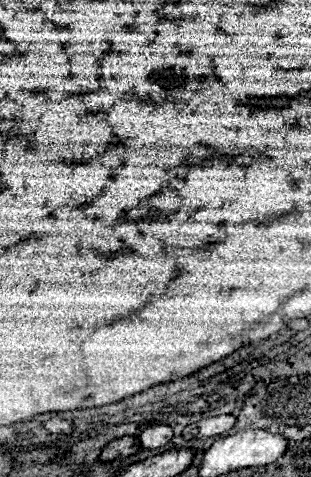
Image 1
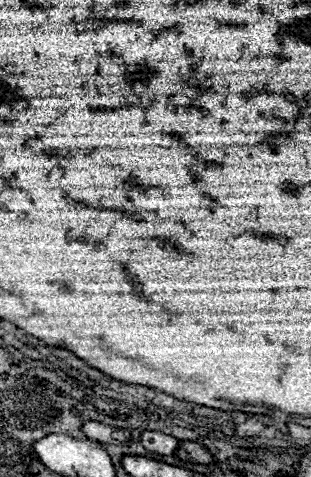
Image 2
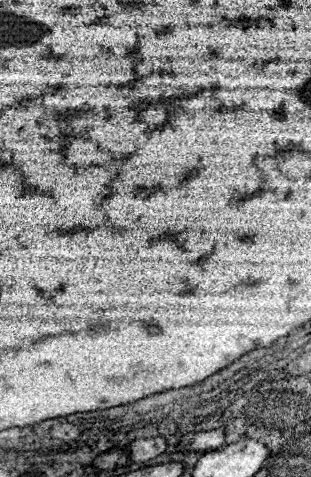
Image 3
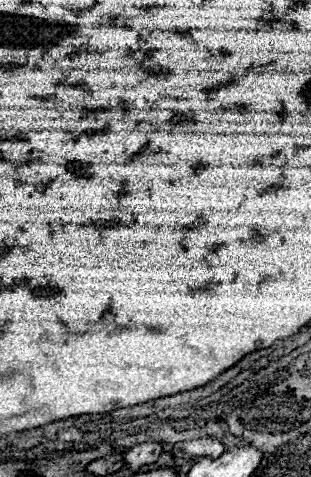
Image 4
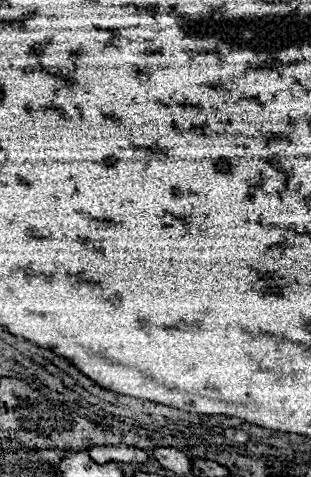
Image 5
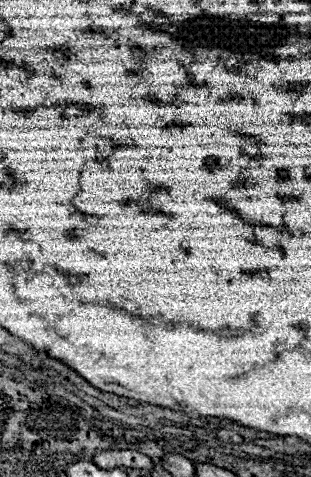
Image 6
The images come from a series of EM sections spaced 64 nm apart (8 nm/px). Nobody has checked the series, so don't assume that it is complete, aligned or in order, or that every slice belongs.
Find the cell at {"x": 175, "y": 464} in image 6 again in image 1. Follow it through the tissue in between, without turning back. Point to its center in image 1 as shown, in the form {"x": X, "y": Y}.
{"x": 158, "y": 436}

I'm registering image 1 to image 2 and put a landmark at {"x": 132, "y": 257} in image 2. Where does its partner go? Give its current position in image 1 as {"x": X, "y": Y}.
{"x": 178, "y": 257}

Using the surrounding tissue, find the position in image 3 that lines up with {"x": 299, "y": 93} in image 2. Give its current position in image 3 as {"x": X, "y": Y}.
{"x": 11, "y": 93}

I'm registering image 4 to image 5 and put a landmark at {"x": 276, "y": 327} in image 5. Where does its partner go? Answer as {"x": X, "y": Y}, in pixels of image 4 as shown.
{"x": 34, "y": 327}

